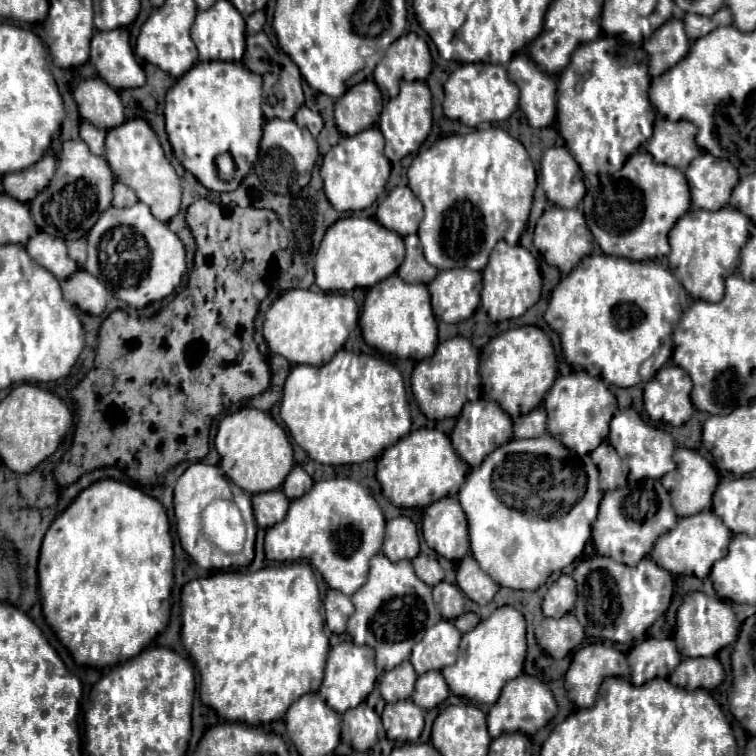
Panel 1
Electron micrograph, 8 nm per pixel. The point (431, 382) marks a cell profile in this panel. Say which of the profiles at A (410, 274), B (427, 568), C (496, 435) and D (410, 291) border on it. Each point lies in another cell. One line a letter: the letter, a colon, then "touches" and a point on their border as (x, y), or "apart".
A: apart
B: apart
C: touches (465, 403)
D: touches (429, 355)

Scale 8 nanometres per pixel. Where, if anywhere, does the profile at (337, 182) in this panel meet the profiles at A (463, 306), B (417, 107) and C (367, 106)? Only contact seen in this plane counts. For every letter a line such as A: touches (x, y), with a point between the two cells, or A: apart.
A: apart
B: touches (384, 145)
C: touches (359, 131)

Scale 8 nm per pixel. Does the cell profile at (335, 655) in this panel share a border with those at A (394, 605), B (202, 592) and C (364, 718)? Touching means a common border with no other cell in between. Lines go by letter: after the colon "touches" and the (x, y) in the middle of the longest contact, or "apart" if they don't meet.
A: touches (371, 648)
B: touches (324, 668)
C: touches (352, 708)

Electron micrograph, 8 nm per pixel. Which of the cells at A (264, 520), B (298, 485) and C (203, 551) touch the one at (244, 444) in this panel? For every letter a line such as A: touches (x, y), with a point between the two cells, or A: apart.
A: touches (266, 490)
B: touches (288, 474)
C: touches (223, 471)

